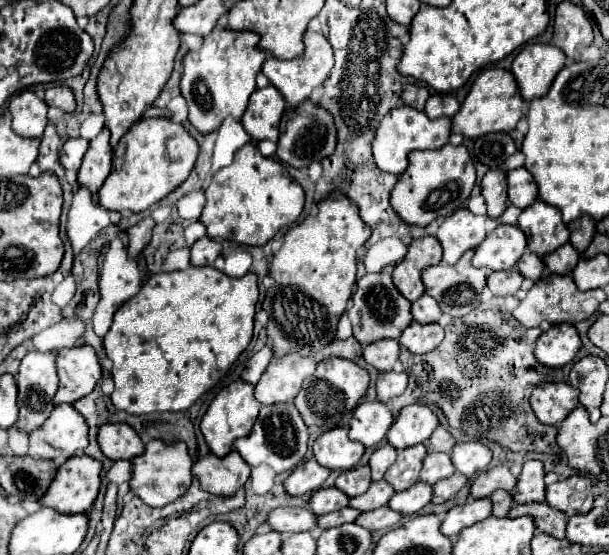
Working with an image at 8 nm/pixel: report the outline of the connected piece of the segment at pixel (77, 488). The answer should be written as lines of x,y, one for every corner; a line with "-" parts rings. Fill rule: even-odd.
89,455
67,459
41,503
61,513
85,513
99,495
101,469
101,461

